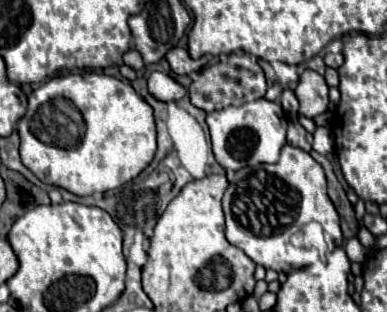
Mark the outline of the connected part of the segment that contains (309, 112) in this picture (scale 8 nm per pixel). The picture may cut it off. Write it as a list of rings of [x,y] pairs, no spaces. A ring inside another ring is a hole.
[[[304,70],[294,88],[294,94],[300,102],[300,114],[306,118],[314,118],[328,108],[328,84],[314,70]]]

